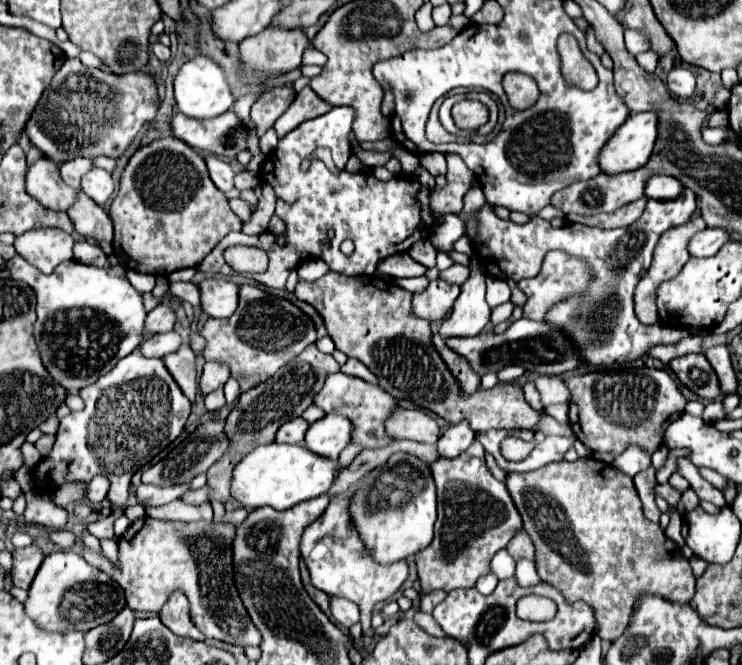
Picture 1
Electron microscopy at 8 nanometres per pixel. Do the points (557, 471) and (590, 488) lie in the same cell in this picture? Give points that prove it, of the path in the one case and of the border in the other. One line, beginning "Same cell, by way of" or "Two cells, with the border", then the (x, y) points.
Same cell, by way of (575, 472)

